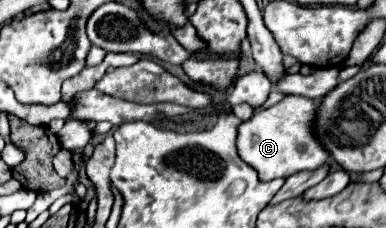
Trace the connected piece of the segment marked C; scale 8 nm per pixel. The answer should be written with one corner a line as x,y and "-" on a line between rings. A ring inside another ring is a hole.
286,96
280,104
254,114
238,126
238,152
244,162
258,170
260,180
288,178
302,170
316,170
330,154
316,138
318,102
304,96

